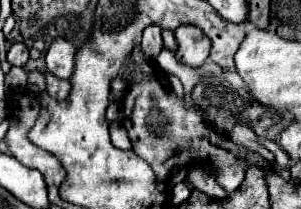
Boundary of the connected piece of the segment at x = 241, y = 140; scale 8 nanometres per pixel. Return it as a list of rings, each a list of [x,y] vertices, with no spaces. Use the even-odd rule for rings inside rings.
[[[237,125],[237,127],[233,127],[233,129],[229,131],[229,139],[235,141],[235,143],[239,143],[239,145],[243,145],[243,147],[247,147],[247,149],[257,151],[257,153],[263,155],[269,163],[275,161],[275,155],[273,155],[269,149],[265,149],[265,147],[257,141],[257,135],[253,133],[251,127],[245,127],[245,125]]]

